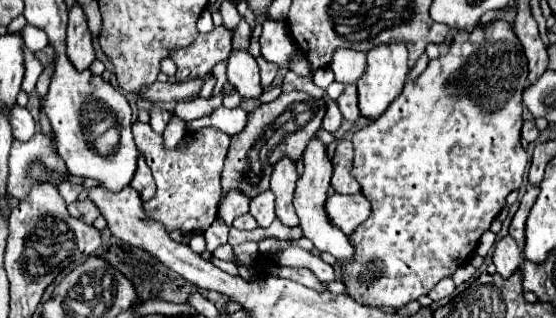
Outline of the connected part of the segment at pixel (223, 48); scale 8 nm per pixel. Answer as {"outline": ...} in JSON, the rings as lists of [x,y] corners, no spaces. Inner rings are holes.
{"outline":[[[215,27],[211,33],[201,33],[195,43],[191,43],[185,51],[175,51],[173,61],[177,65],[177,81],[193,81],[201,79],[211,69],[215,63],[221,59],[227,59],[231,53],[231,39],[233,33],[227,31],[225,27]]]}

